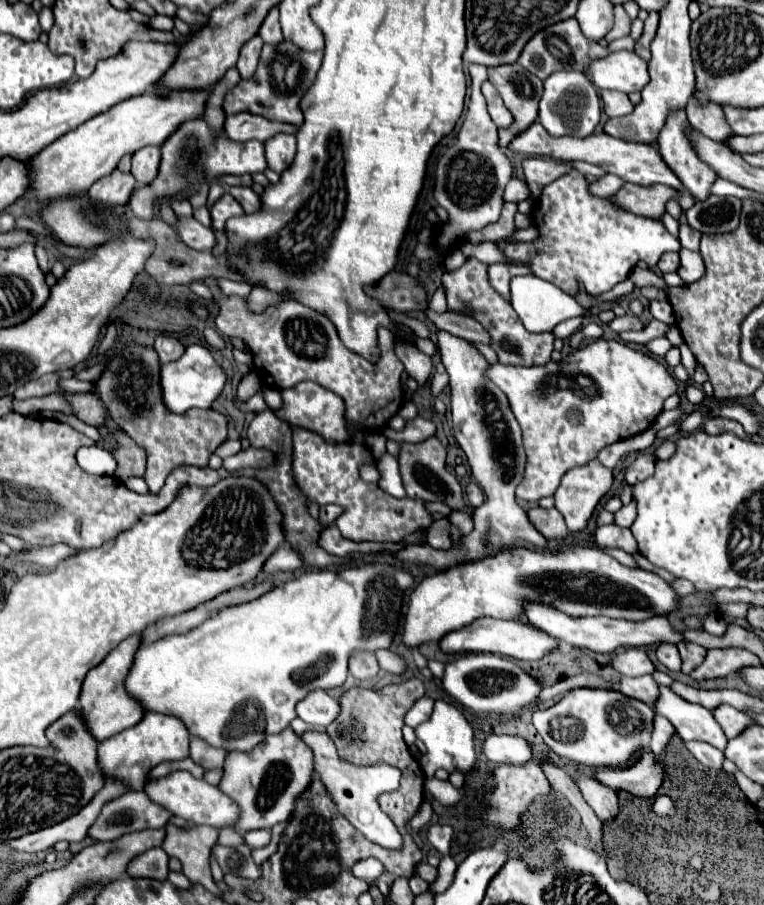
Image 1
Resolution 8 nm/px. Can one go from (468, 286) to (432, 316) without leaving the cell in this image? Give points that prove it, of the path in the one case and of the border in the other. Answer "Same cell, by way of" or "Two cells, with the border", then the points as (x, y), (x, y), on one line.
Two cells, with the border (447, 310), (454, 312), (455, 314), (472, 314), (473, 318), (477, 319), (488, 330), (488, 333), (490, 333), (490, 346)

